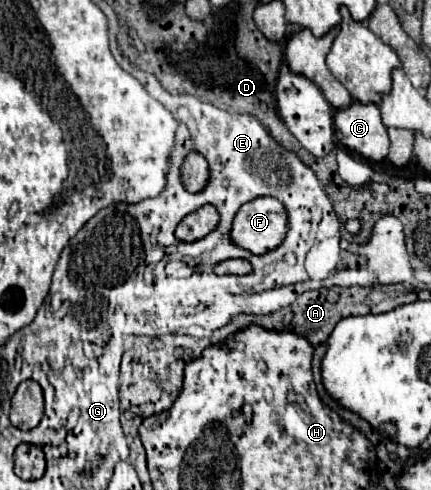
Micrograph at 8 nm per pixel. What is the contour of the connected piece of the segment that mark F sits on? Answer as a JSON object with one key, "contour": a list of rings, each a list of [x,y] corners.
{"contour":[[[271,196],[243,204],[231,230],[233,242],[257,256],[275,250],[283,236],[287,236],[287,210]]]}

